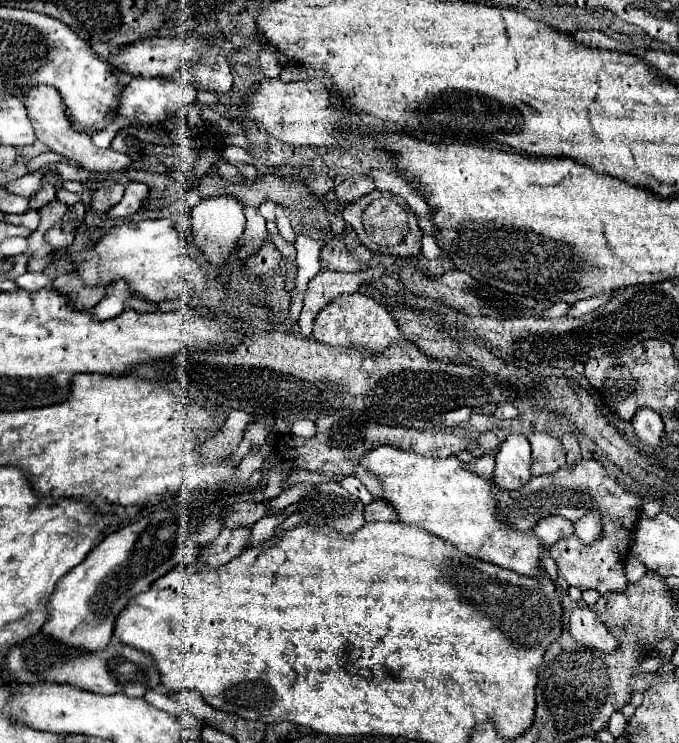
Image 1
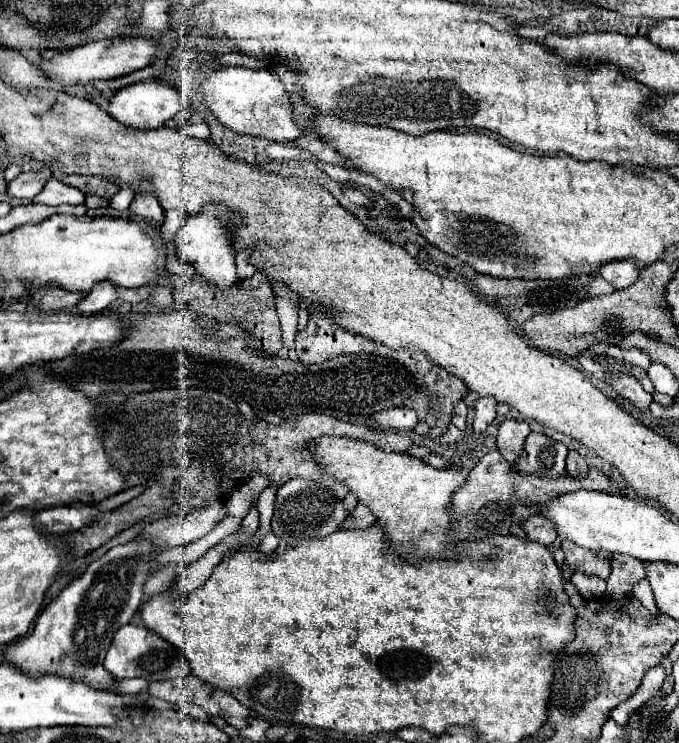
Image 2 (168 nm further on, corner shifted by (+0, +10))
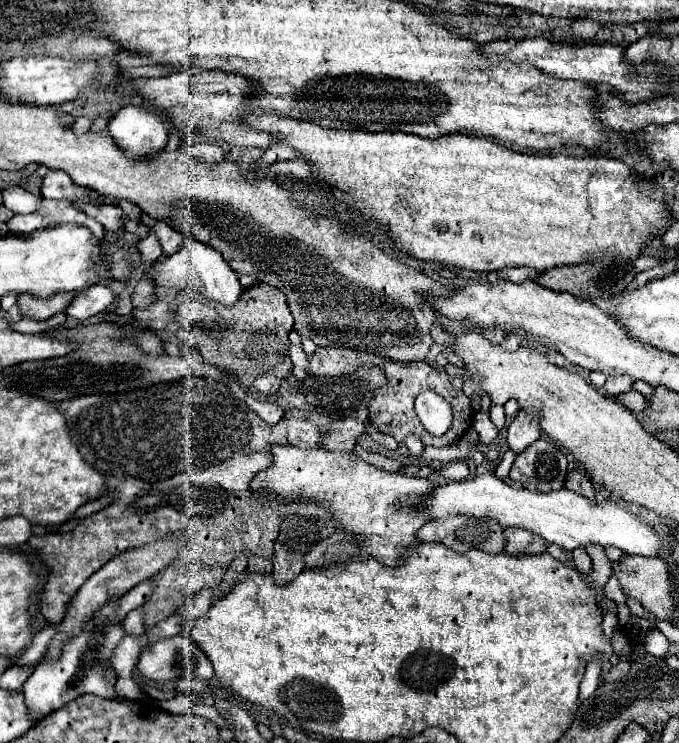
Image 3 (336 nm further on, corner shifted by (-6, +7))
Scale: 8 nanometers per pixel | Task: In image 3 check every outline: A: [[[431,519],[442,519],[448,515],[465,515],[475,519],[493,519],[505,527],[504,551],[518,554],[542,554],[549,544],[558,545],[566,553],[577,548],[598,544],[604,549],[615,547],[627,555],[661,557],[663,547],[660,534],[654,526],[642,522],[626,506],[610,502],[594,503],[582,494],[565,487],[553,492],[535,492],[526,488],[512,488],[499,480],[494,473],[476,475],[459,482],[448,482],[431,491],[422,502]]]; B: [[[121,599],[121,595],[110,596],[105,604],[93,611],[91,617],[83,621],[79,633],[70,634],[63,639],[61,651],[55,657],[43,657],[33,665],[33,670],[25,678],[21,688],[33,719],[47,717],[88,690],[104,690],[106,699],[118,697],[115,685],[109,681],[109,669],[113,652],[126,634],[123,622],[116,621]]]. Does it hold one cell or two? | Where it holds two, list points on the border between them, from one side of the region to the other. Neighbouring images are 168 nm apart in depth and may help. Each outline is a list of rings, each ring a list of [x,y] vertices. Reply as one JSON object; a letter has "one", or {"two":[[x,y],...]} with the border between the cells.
{"A":{"two":[[505,527],[514,526],[530,529],[548,542]]},"B":"one"}

